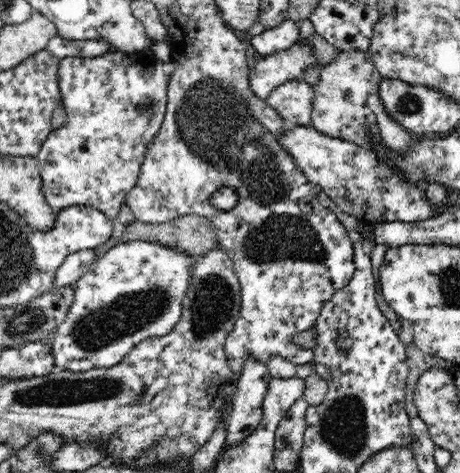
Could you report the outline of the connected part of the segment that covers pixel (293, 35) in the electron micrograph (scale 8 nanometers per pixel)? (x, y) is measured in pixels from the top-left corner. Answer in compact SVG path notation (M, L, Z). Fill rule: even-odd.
M287 19L276 27L264 32L254 31L251 34L251 44L256 52L262 56L275 54L297 44L300 38L300 27L291 19Z

